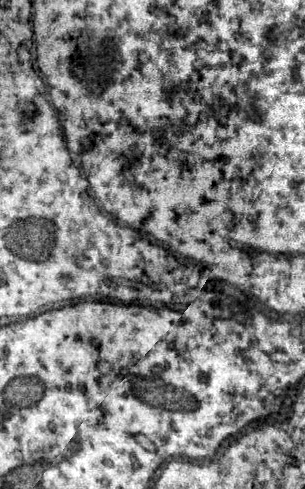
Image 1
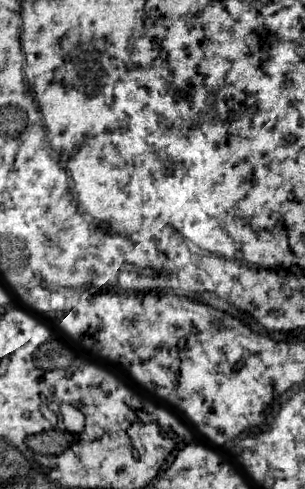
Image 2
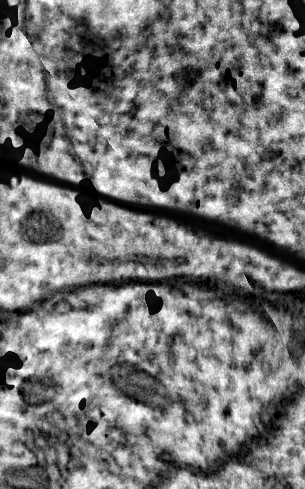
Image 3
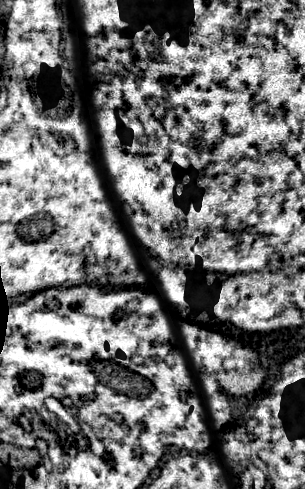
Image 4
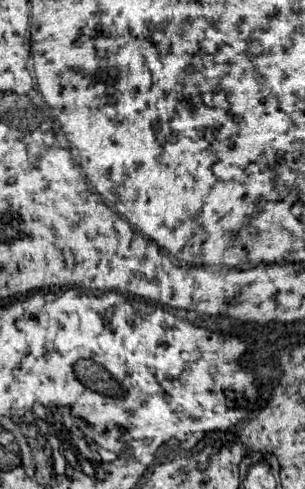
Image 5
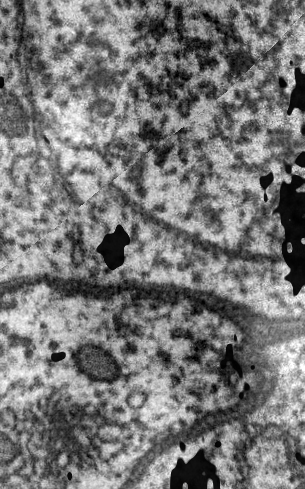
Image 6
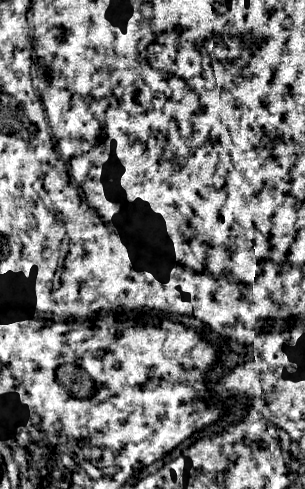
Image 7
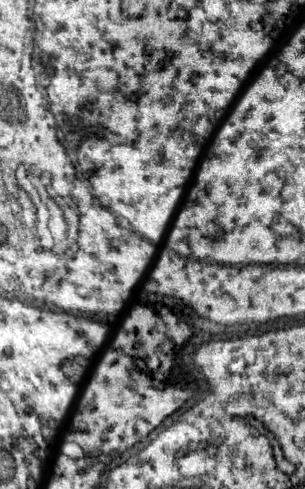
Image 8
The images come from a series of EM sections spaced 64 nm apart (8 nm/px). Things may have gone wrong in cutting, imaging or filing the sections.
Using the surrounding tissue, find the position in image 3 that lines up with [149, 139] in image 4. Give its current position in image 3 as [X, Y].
[157, 139]

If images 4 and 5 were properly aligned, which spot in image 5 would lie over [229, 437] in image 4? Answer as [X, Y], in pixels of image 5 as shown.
[243, 439]

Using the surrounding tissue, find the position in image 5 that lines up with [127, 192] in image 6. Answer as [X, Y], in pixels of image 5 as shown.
[112, 204]

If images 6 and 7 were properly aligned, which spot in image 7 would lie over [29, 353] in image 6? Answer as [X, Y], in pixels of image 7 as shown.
[14, 377]

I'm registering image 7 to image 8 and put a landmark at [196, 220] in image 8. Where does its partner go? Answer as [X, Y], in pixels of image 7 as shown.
[212, 235]

